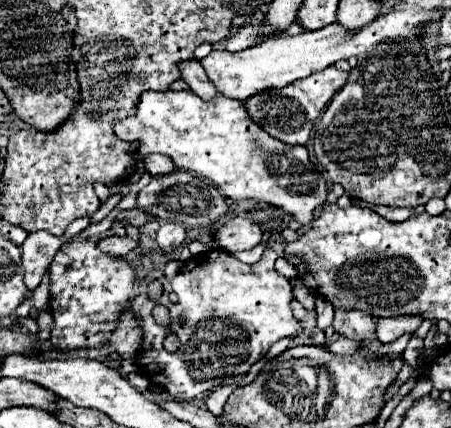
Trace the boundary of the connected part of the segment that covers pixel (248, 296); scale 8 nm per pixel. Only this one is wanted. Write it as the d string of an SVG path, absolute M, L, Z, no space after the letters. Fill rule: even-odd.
M265 248L259 262L243 264L225 250L209 250L191 258L173 280L167 280L163 272L153 270L141 282L141 294L131 302L131 312L141 316L145 334L141 352L135 356L139 366L145 368L145 376L153 384L169 390L171 398L193 400L199 394L225 384L233 376L247 374L249 368L265 356L277 340L297 336L301 326L291 312L291 284L285 276L277 274L277 258L279 256L273 248ZM153 280L163 284L159 304L169 310L169 328L163 328L153 320L151 312L157 302L147 296L147 286ZM171 292L177 294L177 304L169 300ZM181 316L187 318L185 324L179 322ZM169 332L177 334L181 340L181 348L175 354L169 354L163 348L163 340Z

